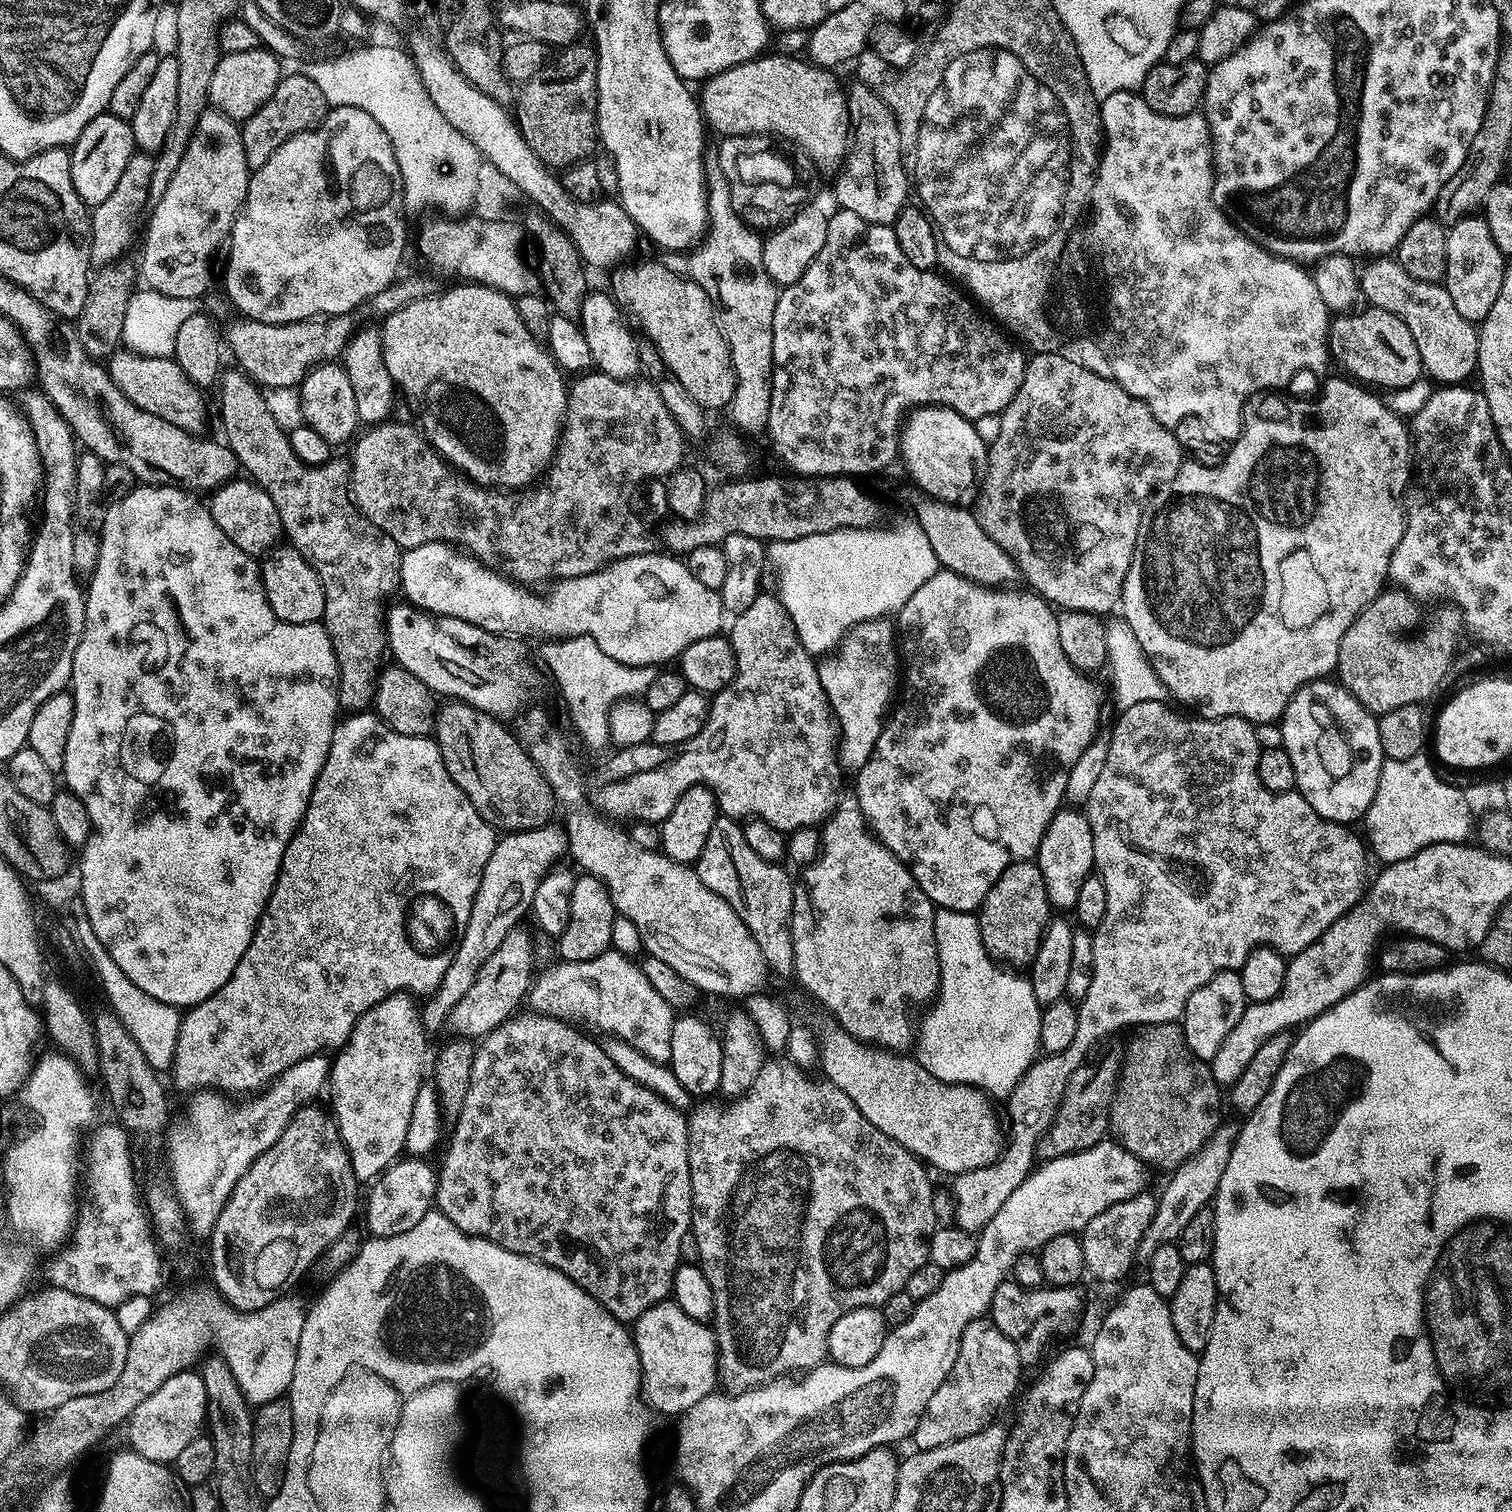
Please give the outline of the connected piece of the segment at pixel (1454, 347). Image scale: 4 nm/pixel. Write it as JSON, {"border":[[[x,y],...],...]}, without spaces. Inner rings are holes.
{"border":[[[1372,258],[1367,263],[1369,264],[1365,268],[1361,267],[1358,272],[1361,297],[1371,307],[1390,310],[1394,318],[1402,318],[1402,322],[1406,322],[1410,335],[1414,338],[1414,346],[1418,346],[1423,371],[1437,385],[1463,385],[1467,381],[1464,379],[1471,372],[1473,375],[1477,371],[1480,341],[1477,325],[1458,314],[1443,283],[1431,284],[1412,278],[1406,274],[1406,270],[1402,270],[1395,258]]]}

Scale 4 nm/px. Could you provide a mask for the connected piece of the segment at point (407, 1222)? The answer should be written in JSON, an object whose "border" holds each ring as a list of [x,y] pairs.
{"border":[[[401,1158],[390,1165],[380,1176],[371,1181],[368,1205],[363,1205],[362,1220],[372,1236],[406,1234],[406,1230],[418,1226],[428,1212],[433,1211],[436,1198],[438,1172],[424,1158]]]}

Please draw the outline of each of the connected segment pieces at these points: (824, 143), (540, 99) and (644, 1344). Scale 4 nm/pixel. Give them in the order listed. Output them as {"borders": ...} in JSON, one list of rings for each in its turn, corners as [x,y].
{"borders":[[[[761,54],[755,60],[747,60],[744,64],[739,64],[733,68],[722,70],[716,76],[710,76],[703,81],[701,92],[698,92],[698,103],[700,105],[701,113],[706,121],[707,127],[712,128],[716,132],[720,132],[721,137],[726,136],[771,136],[773,138],[787,138],[789,141],[795,142],[803,151],[807,152],[812,157],[817,165],[832,164],[841,161],[847,151],[850,143],[850,125],[848,123],[848,103],[845,91],[842,89],[842,84],[835,80],[833,73],[828,70],[817,69],[813,65],[806,63],[803,59],[795,60],[792,56],[768,56],[769,54]]],[[[573,42],[561,47],[544,67],[519,89],[515,97],[514,119],[522,138],[553,170],[563,170],[569,164],[584,162],[598,148],[596,130],[596,79],[598,62],[591,43]]],[[[669,1298],[650,1306],[634,1322],[634,1341],[640,1359],[640,1386],[649,1408],[657,1413],[665,1412],[673,1418],[689,1412],[702,1398],[713,1395],[718,1384],[716,1370],[716,1333],[703,1320],[690,1318],[686,1310],[679,1308],[675,1300]]]]}

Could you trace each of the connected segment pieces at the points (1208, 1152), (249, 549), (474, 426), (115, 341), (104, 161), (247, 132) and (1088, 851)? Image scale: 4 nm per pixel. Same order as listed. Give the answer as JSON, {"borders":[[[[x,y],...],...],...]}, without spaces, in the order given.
{"borders":[[[[1235,1127],[1218,1128],[1209,1135],[1202,1147],[1197,1148],[1188,1159],[1181,1161],[1175,1167],[1173,1172],[1176,1173],[1169,1178],[1168,1185],[1158,1192],[1156,1213],[1150,1226],[1146,1226],[1146,1234],[1142,1234],[1142,1242],[1136,1251],[1141,1261],[1147,1262],[1164,1244],[1179,1241],[1182,1230],[1186,1230],[1190,1218],[1194,1218],[1198,1210],[1207,1208],[1213,1203],[1218,1190],[1218,1182],[1222,1182],[1222,1170],[1226,1170],[1226,1162],[1230,1162],[1232,1147],[1236,1145],[1237,1133]]],[[[233,478],[211,493],[212,517],[214,522],[218,522],[222,534],[226,534],[226,538],[230,538],[230,542],[234,542],[238,550],[242,550],[250,557],[260,558],[277,547],[279,540],[276,539],[281,539],[282,529],[278,510],[264,488],[251,479],[240,479]]],[[[460,282],[455,286],[448,286],[445,292],[437,291],[435,294],[412,301],[409,305],[402,306],[400,310],[383,317],[380,333],[382,334],[382,350],[386,370],[390,370],[392,383],[396,385],[399,395],[405,396],[407,407],[411,409],[411,415],[415,423],[423,433],[425,440],[433,451],[444,461],[447,461],[457,472],[468,477],[473,484],[489,490],[516,490],[512,488],[524,488],[532,484],[536,479],[543,477],[553,467],[557,458],[558,445],[562,440],[562,433],[566,428],[568,414],[568,389],[565,373],[556,365],[552,353],[530,330],[526,328],[526,322],[516,309],[516,301],[505,292],[496,288],[487,288],[485,284]]],[[[128,252],[108,264],[101,265],[89,279],[86,303],[77,317],[76,325],[79,341],[93,359],[107,359],[117,351],[123,341],[122,327],[126,320],[127,307],[139,278],[139,259],[135,253]]],[[[106,110],[101,116],[96,116],[89,122],[86,130],[82,130],[82,134],[70,148],[70,174],[74,178],[74,190],[78,190],[78,198],[83,204],[95,206],[110,198],[118,178],[125,170],[126,162],[130,162],[135,151],[136,139],[129,121],[118,118]]],[[[299,74],[285,75],[278,82],[274,94],[270,94],[270,102],[266,102],[262,110],[258,110],[248,120],[243,121],[240,133],[249,169],[255,170],[266,166],[270,154],[274,154],[274,150],[278,150],[282,142],[294,138],[294,134],[311,132],[313,128],[320,127],[329,111],[330,105],[317,83],[310,82],[310,78]]],[[[1072,806],[1061,807],[1054,814],[1034,857],[1034,862],[1042,870],[1048,903],[1053,909],[1075,909],[1082,882],[1086,882],[1086,878],[1094,872],[1094,834],[1090,830],[1090,822],[1083,811],[1075,812],[1068,807]]]]}

